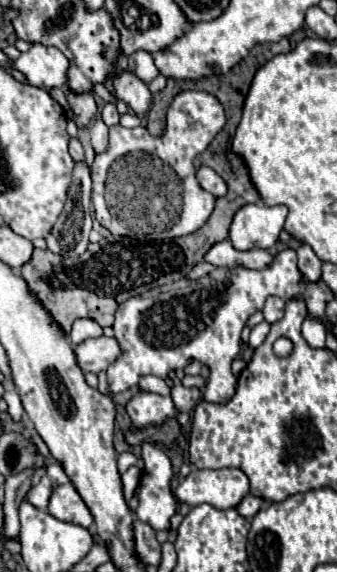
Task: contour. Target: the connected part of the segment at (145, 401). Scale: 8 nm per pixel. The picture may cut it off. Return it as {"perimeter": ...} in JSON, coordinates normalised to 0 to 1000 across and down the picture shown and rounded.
{"perimeter":[[[404,684],[374,705],[374,722],[398,743],[475,743],[475,736],[493,736],[516,726],[516,708],[504,694],[445,684]]]}

